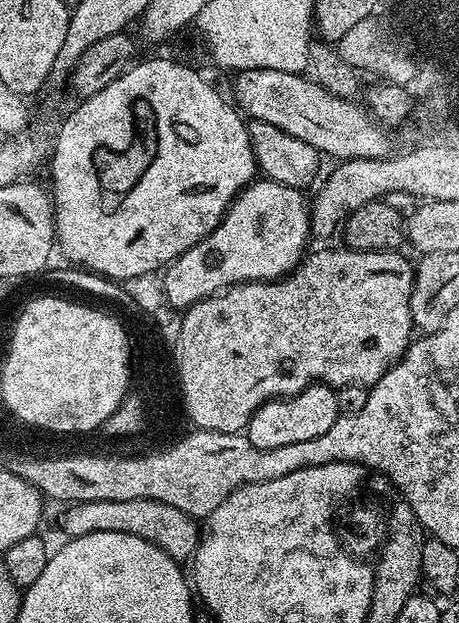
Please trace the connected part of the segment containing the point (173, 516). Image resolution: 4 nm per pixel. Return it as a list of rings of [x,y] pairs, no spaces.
[[[154,499],[95,500],[71,503],[62,516],[62,528],[65,537],[76,539],[94,532],[112,532],[132,534],[142,537],[158,546],[164,553],[170,554],[177,562],[191,559],[199,540],[200,528],[197,521],[165,503]]]

